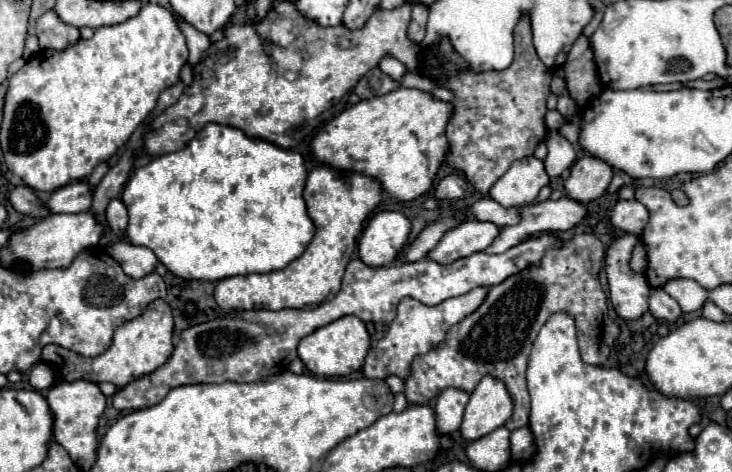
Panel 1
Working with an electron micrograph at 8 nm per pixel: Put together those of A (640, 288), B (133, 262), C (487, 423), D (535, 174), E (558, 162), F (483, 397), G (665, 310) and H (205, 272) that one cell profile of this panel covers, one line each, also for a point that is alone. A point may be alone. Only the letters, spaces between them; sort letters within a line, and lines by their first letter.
A
B
C F
D
E
G
H

